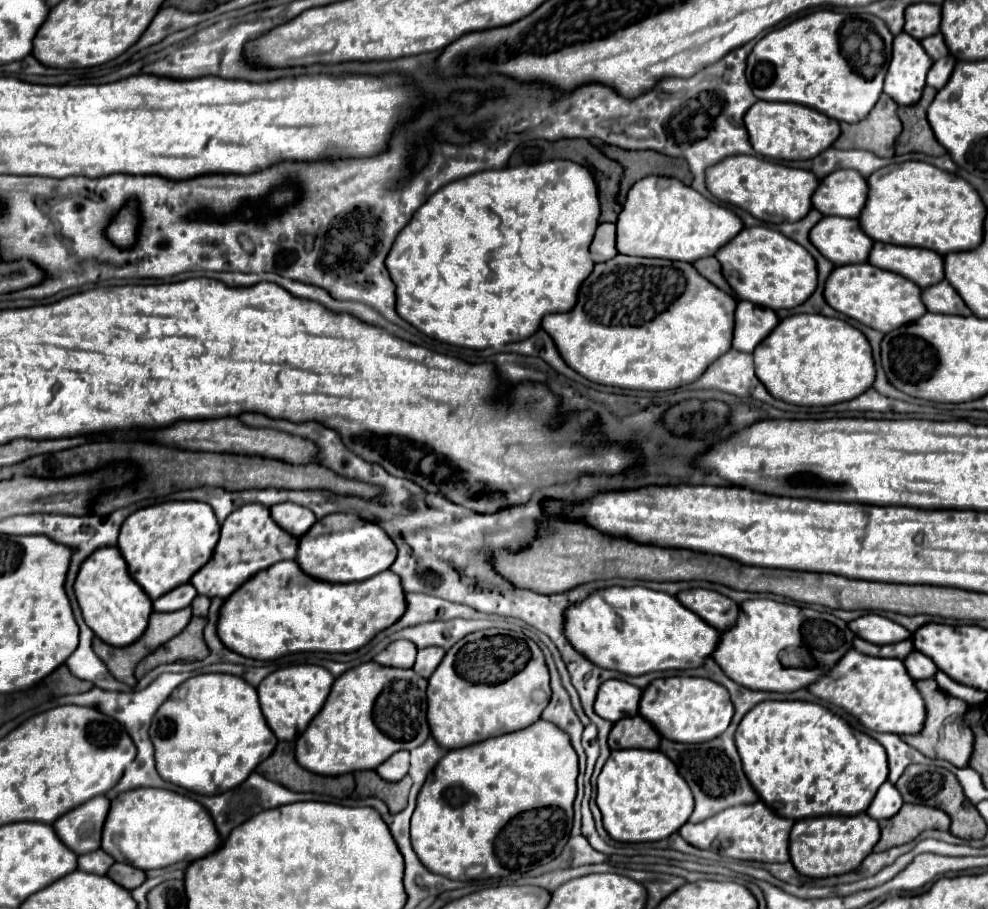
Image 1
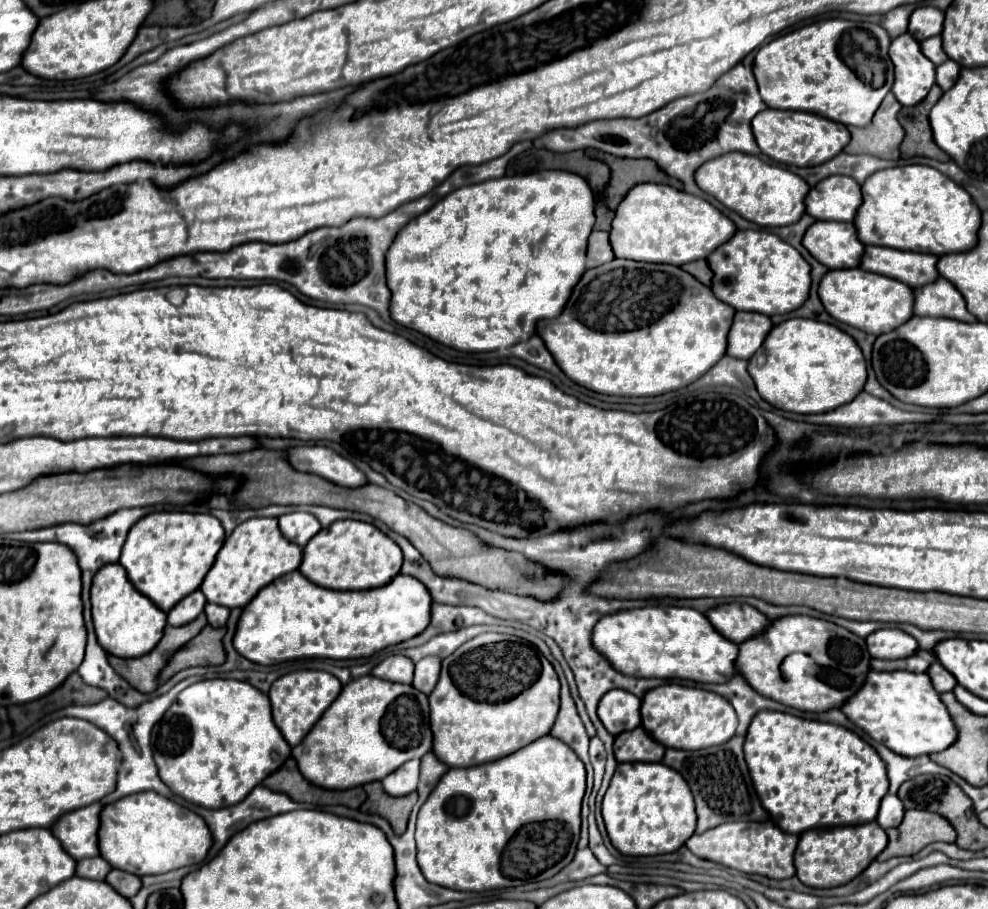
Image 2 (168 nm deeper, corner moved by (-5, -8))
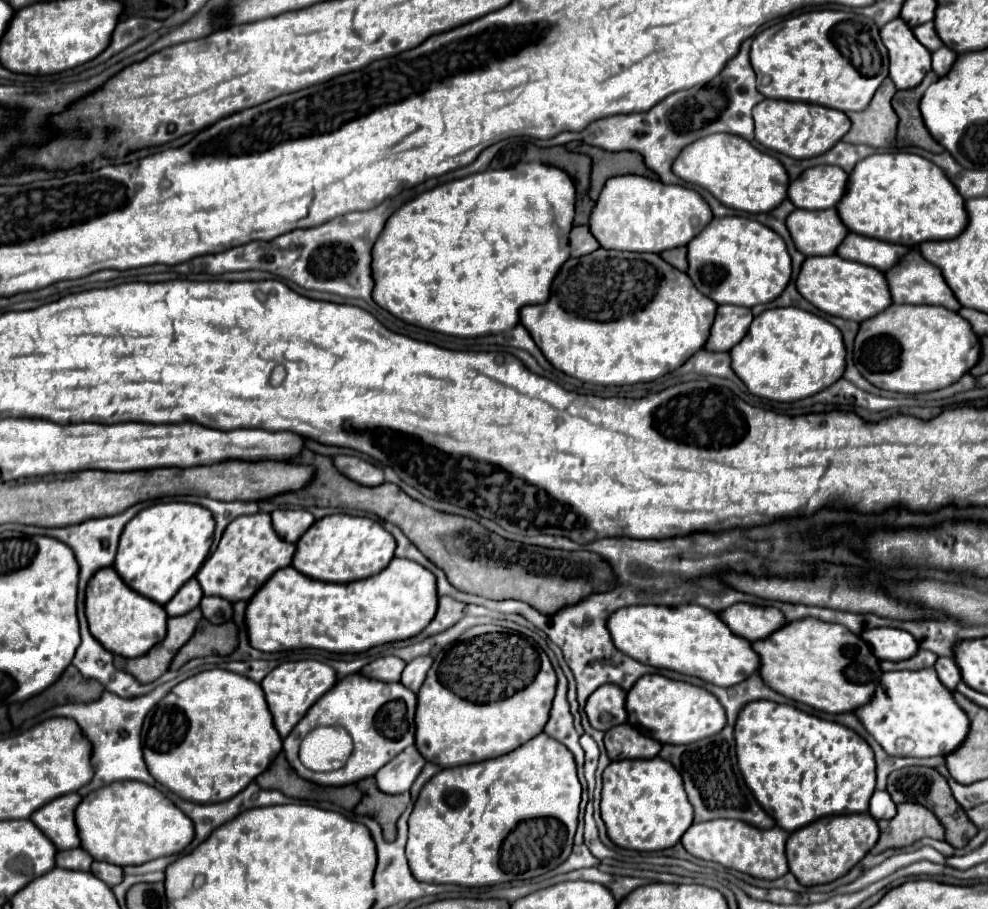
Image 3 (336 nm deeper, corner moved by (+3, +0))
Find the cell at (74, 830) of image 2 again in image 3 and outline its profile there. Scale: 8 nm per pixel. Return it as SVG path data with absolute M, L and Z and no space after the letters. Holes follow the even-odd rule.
M76 792L68 796L60 796L58 800L52 800L46 804L46 808L40 808L30 816L30 820L50 838L50 842L58 850L66 848L78 848L80 838L74 822L74 810L80 804L80 796Z

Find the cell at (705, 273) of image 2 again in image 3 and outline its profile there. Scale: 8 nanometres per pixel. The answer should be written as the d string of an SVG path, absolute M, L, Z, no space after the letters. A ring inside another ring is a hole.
M674 248L674 250L668 250L664 254L660 254L662 260L666 260L668 264L672 264L674 268L686 272L686 248Z

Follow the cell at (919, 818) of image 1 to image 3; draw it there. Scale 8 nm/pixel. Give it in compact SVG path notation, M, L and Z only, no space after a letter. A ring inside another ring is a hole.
M906 802L898 804L898 814L888 822L880 820L880 840L872 848L872 854L880 854L888 848L904 848L918 842L924 836L944 840L944 828L938 818L922 804Z

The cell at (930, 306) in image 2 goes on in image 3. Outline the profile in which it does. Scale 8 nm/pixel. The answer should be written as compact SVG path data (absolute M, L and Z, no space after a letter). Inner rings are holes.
M910 248L910 252L902 258L902 262L898 262L894 268L886 270L884 274L886 274L886 282L888 282L894 304L936 304L936 306L952 308L952 310L960 308L958 300L954 298L948 284L944 282L942 272L934 264L930 264L918 252L918 248Z

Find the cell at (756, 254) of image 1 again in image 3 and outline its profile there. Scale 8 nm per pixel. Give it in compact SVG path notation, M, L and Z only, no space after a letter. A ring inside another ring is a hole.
M746 216L714 218L688 242L688 276L694 286L716 304L752 308L770 302L786 288L792 268L784 240L768 226Z

